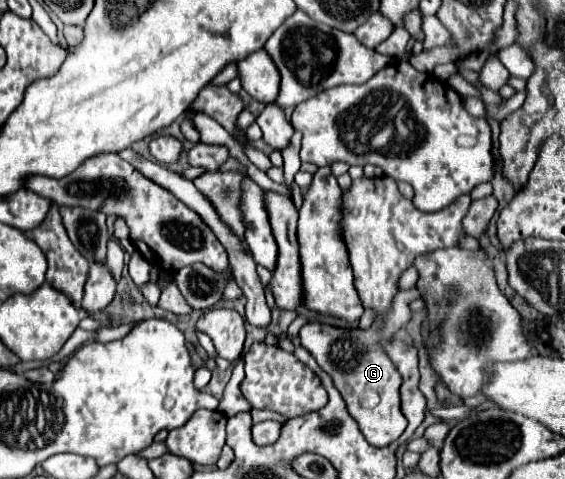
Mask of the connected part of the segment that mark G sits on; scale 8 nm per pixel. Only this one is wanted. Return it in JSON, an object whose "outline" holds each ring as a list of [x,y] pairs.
{"outline":[[[415,287],[409,291],[399,291],[391,301],[391,309],[369,329],[343,329],[329,323],[313,321],[303,325],[299,331],[301,345],[317,359],[319,367],[329,373],[333,385],[347,405],[347,411],[357,421],[365,439],[375,447],[387,447],[389,443],[399,439],[399,435],[403,435],[407,427],[407,419],[399,409],[399,387],[403,383],[403,377],[385,353],[383,341],[391,339],[395,331],[409,321],[411,299],[419,299],[419,291]]]}

